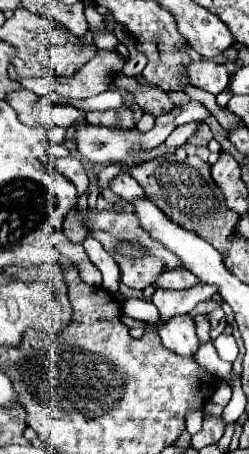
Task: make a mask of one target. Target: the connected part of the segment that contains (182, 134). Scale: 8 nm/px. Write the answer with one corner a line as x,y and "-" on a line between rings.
192,122
192,124
186,124
186,126
178,126
168,138
166,138
166,146
172,146
172,148
178,148
178,146
182,146
186,140
188,140
188,136
192,134
196,130
196,124

